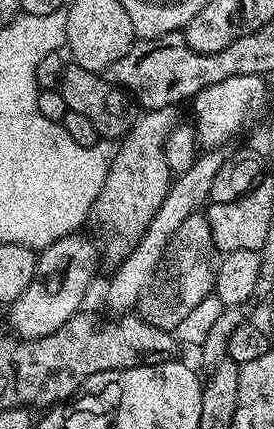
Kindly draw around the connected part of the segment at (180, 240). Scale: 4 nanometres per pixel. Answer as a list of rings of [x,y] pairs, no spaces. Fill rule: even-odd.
[[[205,213],[188,216],[188,220],[176,228],[168,244],[162,265],[158,267],[154,281],[140,303],[140,317],[156,328],[174,331],[176,324],[180,324],[180,320],[184,320],[184,316],[200,304],[200,300],[214,294],[215,269],[216,251]]]

